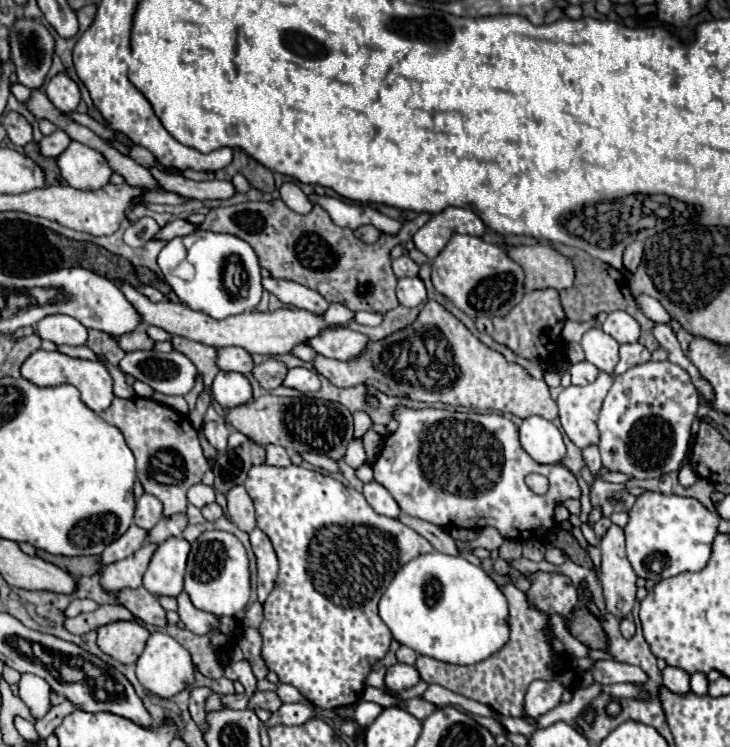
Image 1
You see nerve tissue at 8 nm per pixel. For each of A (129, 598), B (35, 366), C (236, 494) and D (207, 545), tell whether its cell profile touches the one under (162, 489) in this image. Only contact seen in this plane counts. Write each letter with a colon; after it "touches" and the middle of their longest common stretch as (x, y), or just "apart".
A: apart
B: touches (108, 407)
C: apart
D: apart

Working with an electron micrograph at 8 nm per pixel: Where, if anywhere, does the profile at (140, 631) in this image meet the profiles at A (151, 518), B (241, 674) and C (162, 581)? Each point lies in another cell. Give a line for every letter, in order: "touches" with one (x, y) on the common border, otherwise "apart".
A: apart
B: apart
C: apart

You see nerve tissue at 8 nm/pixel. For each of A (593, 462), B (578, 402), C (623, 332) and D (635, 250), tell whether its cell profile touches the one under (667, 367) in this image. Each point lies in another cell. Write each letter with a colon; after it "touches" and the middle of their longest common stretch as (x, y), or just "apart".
A: touches (600, 455)
B: touches (600, 409)
C: apart
D: apart

